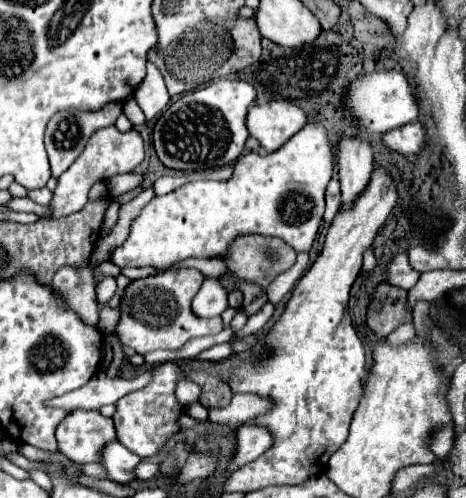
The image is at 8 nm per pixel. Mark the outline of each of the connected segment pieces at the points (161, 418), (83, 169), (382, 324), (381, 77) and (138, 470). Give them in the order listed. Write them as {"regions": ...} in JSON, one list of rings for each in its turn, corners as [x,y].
{"regions":[[[[166,362],[160,366],[154,366],[154,378],[152,382],[138,392],[132,392],[116,402],[116,412],[112,416],[114,428],[116,428],[116,438],[134,454],[140,458],[156,454],[168,438],[172,438],[176,432],[180,432],[178,418],[182,414],[182,408],[178,406],[178,400],[174,396],[176,382],[184,376],[182,368],[178,364]]],[[[116,126],[100,128],[96,134],[92,134],[92,138],[88,140],[88,146],[76,158],[76,162],[58,178],[58,186],[48,204],[50,218],[62,218],[62,216],[78,212],[86,204],[88,190],[92,188],[94,182],[108,180],[114,174],[130,172],[142,160],[144,160],[144,142],[142,142],[142,136],[134,128],[128,132],[120,132],[120,130],[116,130]]],[[[380,284],[374,292],[374,298],[384,302],[384,308],[378,314],[368,314],[368,326],[378,338],[386,338],[400,324],[412,322],[412,316],[406,312],[406,294],[404,290],[388,284]]],[[[396,70],[386,72],[372,72],[360,76],[348,90],[346,102],[350,108],[350,114],[362,124],[362,132],[388,132],[394,128],[400,128],[408,122],[418,120],[418,102],[414,98],[414,92],[406,80],[404,74]]],[[[140,462],[140,466],[134,468],[134,474],[138,480],[150,480],[154,478],[158,472],[158,464],[152,464],[152,462]]]]}

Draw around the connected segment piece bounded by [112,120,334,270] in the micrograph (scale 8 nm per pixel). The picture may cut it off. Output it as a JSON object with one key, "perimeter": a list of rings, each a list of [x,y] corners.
{"perimeter":[[[310,120],[292,140],[288,140],[276,152],[266,156],[260,156],[256,152],[240,156],[234,164],[232,178],[226,182],[214,182],[214,180],[188,182],[166,196],[152,198],[152,202],[140,212],[140,218],[136,218],[136,222],[132,224],[128,240],[118,250],[112,252],[112,262],[122,268],[154,266],[158,270],[168,270],[174,262],[184,258],[224,258],[230,244],[238,236],[246,234],[278,236],[298,254],[310,252],[318,226],[324,216],[324,192],[332,178],[332,170],[334,170],[334,158],[328,132],[322,124]]]}

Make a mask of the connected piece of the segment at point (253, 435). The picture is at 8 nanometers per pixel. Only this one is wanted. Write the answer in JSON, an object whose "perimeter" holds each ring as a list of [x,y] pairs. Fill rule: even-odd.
{"perimeter":[[[242,426],[238,430],[238,446],[236,446],[236,456],[230,464],[230,472],[256,460],[272,444],[274,444],[274,436],[270,434],[270,430],[262,426]]]}

